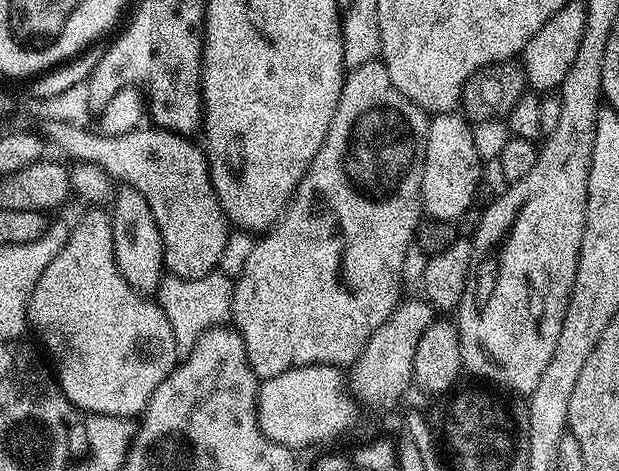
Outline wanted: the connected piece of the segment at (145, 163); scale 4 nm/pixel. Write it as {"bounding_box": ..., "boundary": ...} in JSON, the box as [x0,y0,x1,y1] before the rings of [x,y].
{"bounding_box":[41,121,229,280],"boundary":[[[43,121],[41,133],[48,142],[51,141],[64,153],[64,158],[71,157],[72,162],[88,161],[101,167],[111,177],[112,182],[131,185],[149,203],[149,211],[153,211],[153,219],[157,219],[157,227],[163,240],[163,263],[168,274],[179,276],[185,280],[201,279],[218,270],[221,251],[225,248],[229,222],[221,203],[215,194],[211,176],[207,170],[207,158],[204,150],[194,145],[190,136],[174,133],[158,127],[140,127],[125,135],[106,137],[103,133],[92,131],[87,127],[74,126],[68,123]]]}

